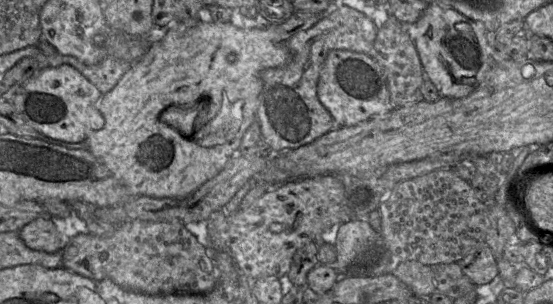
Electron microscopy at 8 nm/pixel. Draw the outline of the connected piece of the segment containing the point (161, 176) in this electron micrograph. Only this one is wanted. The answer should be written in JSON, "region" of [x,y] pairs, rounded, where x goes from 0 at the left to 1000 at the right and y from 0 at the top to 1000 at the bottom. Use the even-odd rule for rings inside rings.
{"region":[[[335,66],[327,76],[318,76],[295,102],[295,118],[271,151],[255,194],[237,214],[201,299],[184,313],[179,362],[190,391],[190,408],[186,421],[168,431],[157,447],[152,464],[159,477],[157,493],[199,559],[235,645],[336,648],[389,582],[407,549],[412,526],[427,500],[432,500],[430,490],[445,428],[465,385],[468,316],[474,299],[472,237],[483,224],[517,214],[524,197],[526,174],[515,138],[494,135],[486,122],[481,89],[436,95],[418,72],[391,76],[382,66]]]}

